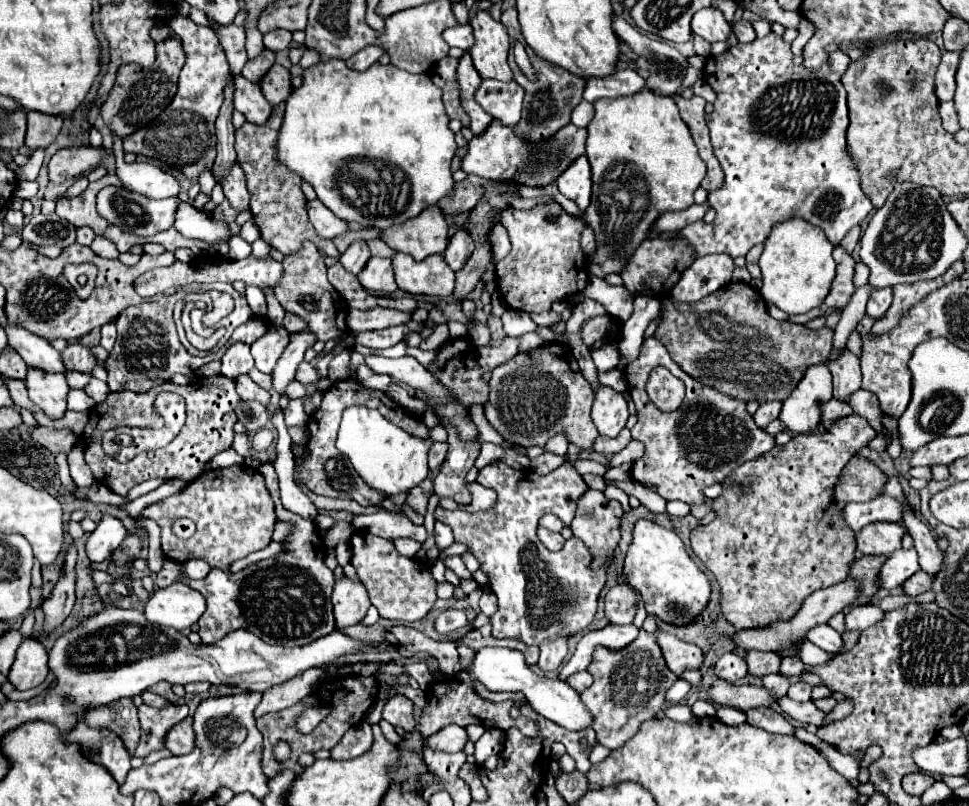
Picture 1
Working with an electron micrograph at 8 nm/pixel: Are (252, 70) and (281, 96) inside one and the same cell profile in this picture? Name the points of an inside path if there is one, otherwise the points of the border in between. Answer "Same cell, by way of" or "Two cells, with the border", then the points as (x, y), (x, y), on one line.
Two cells, with the border (259, 85), (261, 83), (261, 80), (268, 74), (268, 71), (272, 69), (275, 63)

